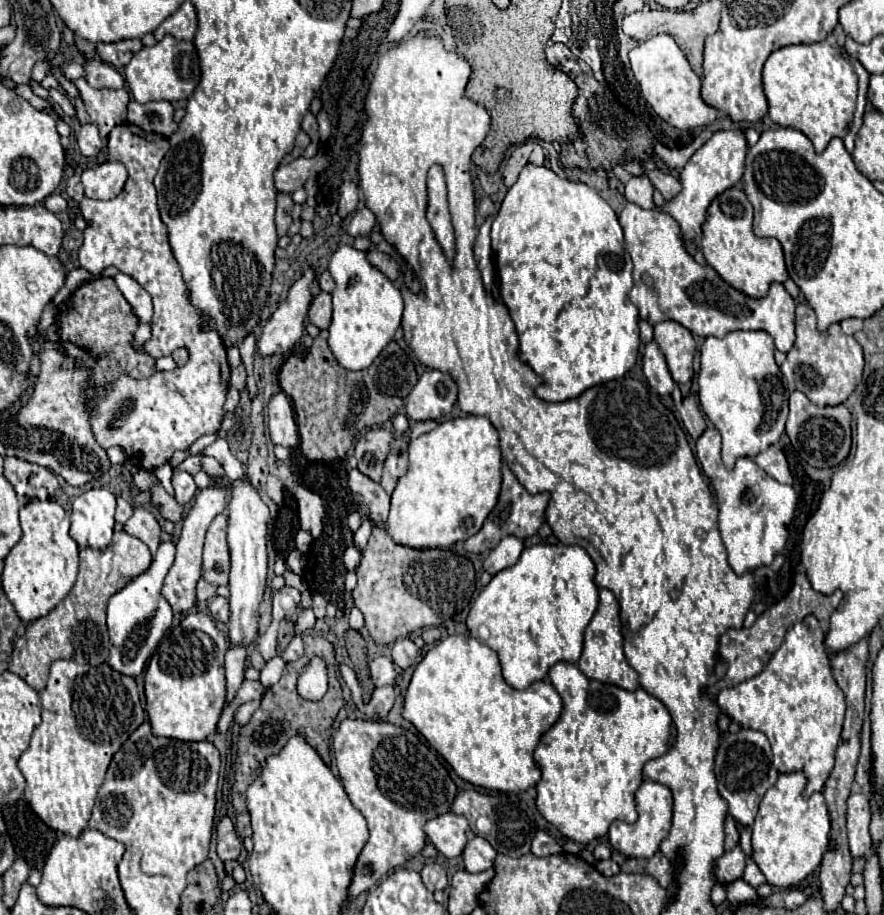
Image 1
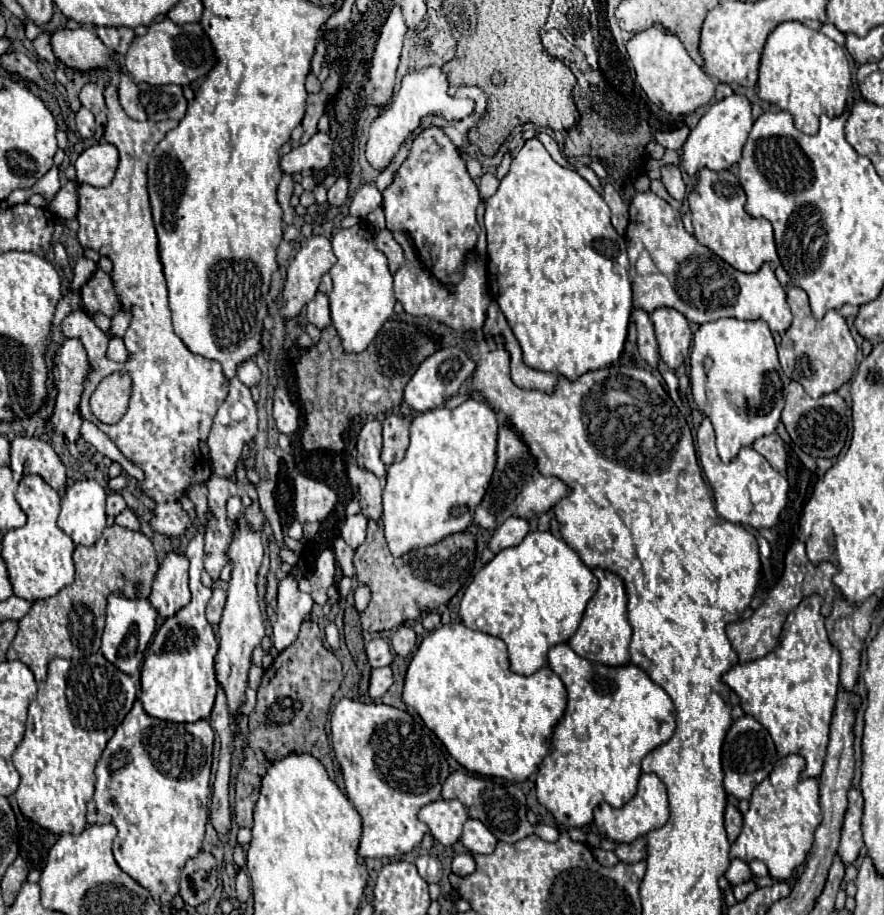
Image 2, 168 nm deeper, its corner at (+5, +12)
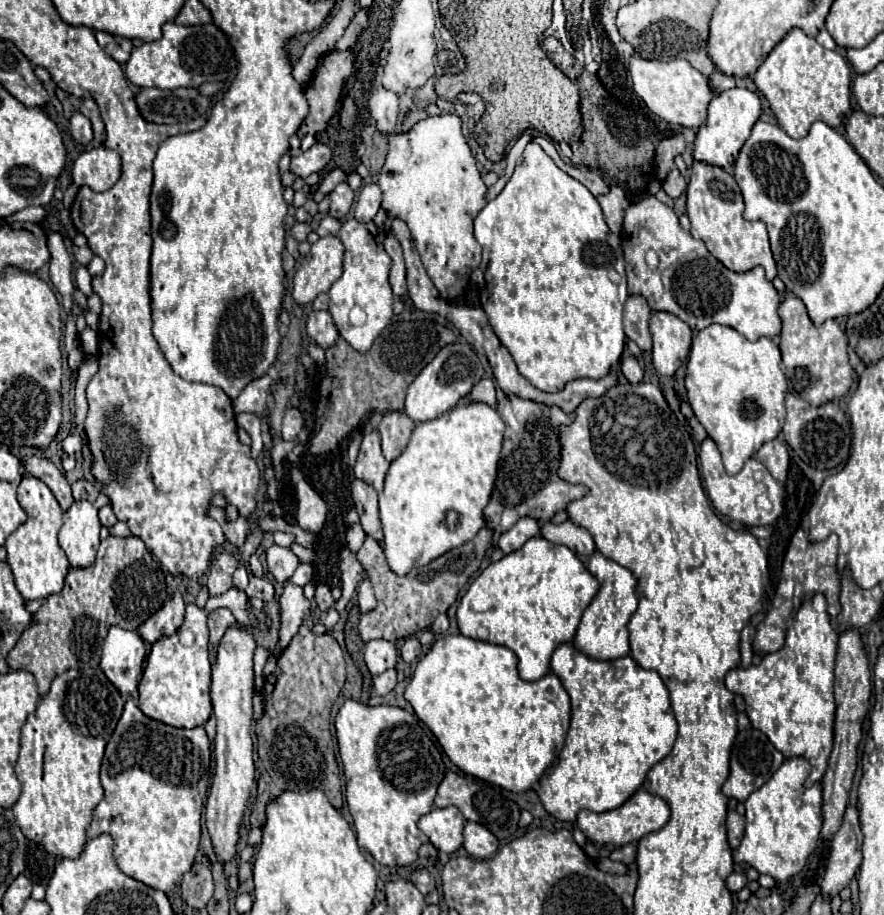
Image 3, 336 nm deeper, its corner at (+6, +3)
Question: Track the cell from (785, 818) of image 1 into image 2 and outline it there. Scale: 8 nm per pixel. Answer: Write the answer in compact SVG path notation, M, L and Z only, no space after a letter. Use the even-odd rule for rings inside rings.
M789 754L781 758L769 778L753 790L749 812L743 818L743 830L731 846L730 858L761 860L777 880L787 880L797 866L801 866L813 846L813 832L822 820L819 804L819 782L816 778L803 778L805 758Z

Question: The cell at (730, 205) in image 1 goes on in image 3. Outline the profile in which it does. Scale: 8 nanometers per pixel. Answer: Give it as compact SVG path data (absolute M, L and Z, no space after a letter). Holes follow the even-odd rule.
M694 163L690 171L690 183L688 183L688 201L686 201L686 213L692 221L692 237L702 239L706 249L724 263L730 271L746 273L754 267L764 267L766 277L772 281L776 277L776 263L770 251L766 225L762 221L746 221L742 217L744 213L744 201L738 183L732 175L728 175L720 167L708 167L704 163Z

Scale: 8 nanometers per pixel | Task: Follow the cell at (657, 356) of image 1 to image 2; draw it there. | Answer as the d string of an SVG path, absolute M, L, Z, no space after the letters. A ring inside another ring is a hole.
M641 308L633 310L633 320L635 320L635 326L637 326L639 354L651 368L655 368L657 362L659 362L659 352L657 352L653 322L649 320L649 314L645 314L645 310L641 310Z

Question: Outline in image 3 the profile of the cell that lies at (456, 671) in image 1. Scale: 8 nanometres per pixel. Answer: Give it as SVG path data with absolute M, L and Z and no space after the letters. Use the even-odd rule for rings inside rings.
M442 635L418 661L412 681L404 691L406 701L418 719L436 735L444 753L464 773L494 783L514 793L528 791L556 757L556 747L564 745L570 727L570 697L554 673L528 683L518 677L516 655L502 645L476 641L464 635Z

